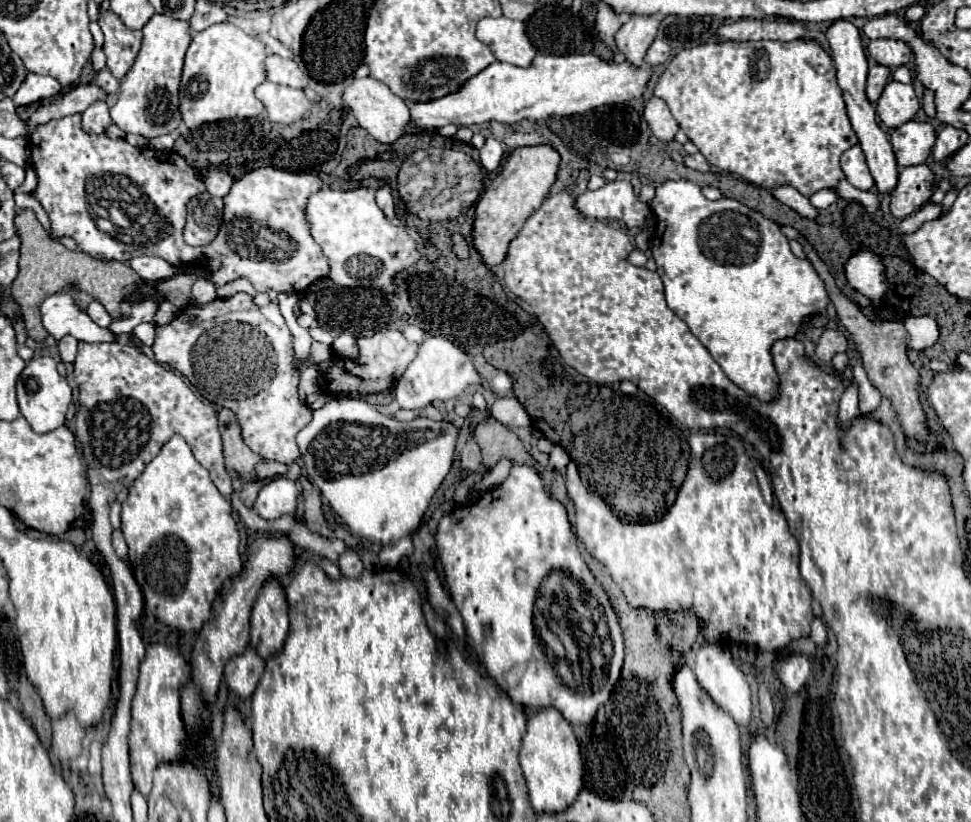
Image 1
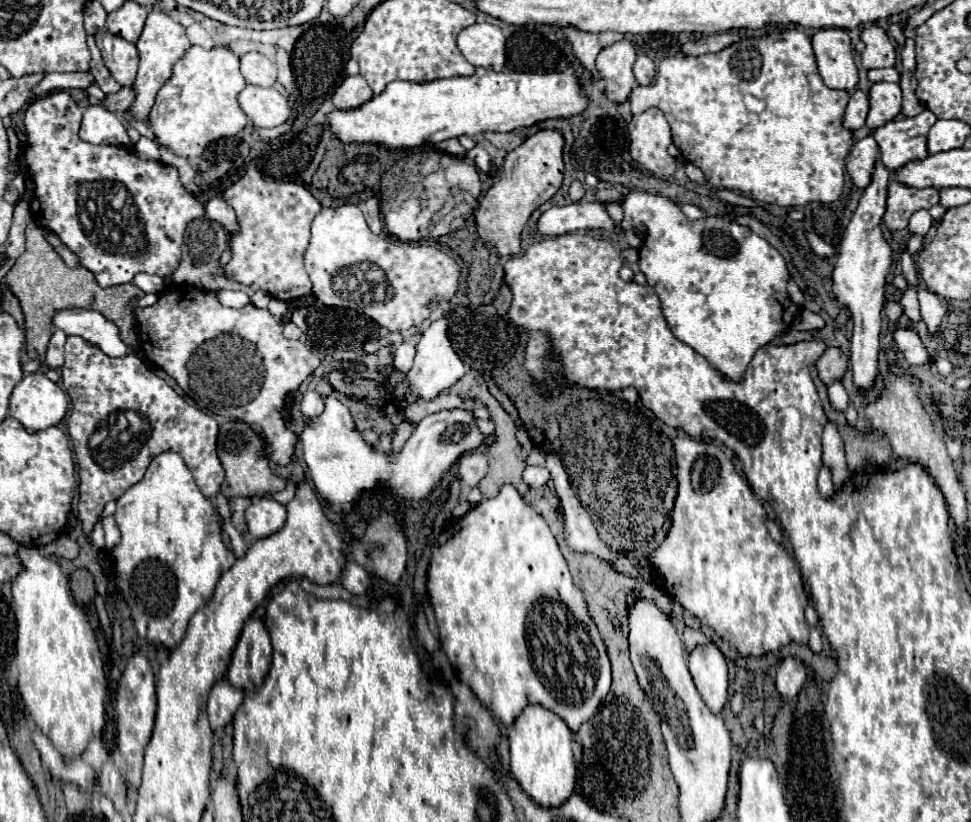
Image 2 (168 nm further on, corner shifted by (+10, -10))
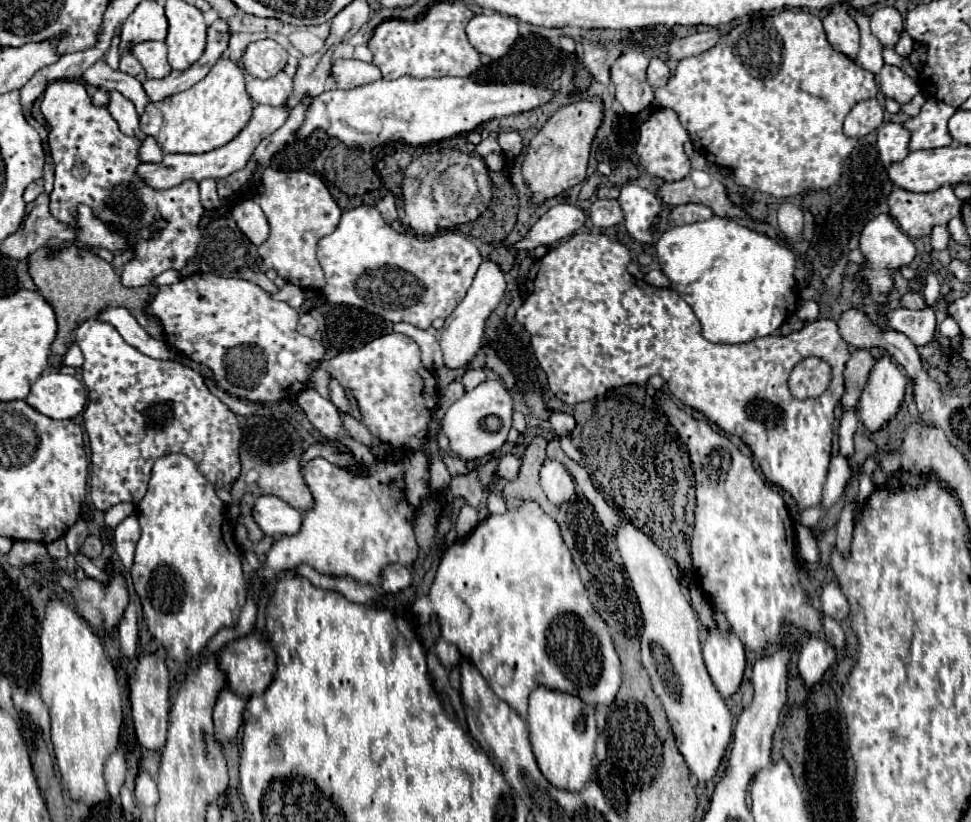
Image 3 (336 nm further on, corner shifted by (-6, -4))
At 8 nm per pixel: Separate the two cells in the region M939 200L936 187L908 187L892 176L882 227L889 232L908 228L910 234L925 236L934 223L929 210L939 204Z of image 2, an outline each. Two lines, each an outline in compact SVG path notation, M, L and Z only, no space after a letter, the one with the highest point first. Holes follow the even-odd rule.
M890 177L888 184L888 198L886 203L886 212L883 215L882 227L888 229L889 232L896 230L904 230L908 228L910 217L914 212L920 209L930 210L933 205L939 204L939 189L936 187L923 187L915 188L904 185L901 181L897 181L897 178Z
M920 209L919 211L914 212L914 214L910 217L908 229L910 234L925 236L933 223L934 222L930 216L929 210Z

